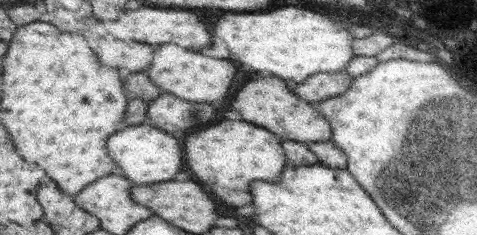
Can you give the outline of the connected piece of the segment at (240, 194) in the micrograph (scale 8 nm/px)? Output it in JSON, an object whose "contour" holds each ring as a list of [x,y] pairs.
{"contour":[[[223,119],[207,129],[189,135],[183,141],[183,157],[186,157],[187,163],[185,168],[215,199],[238,208],[251,203],[251,182],[276,182],[283,177],[283,169],[288,166],[288,161],[282,141],[278,134],[263,129],[263,126]]]}

